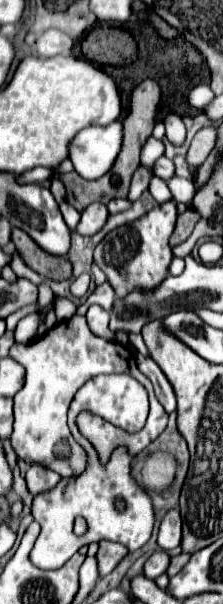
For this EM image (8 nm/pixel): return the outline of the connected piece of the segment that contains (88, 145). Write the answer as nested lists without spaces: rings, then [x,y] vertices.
[[[122,122],[100,128],[84,128],[84,132],[76,134],[76,140],[72,140],[70,160],[74,170],[86,180],[102,178],[116,162],[122,150],[122,138]]]

